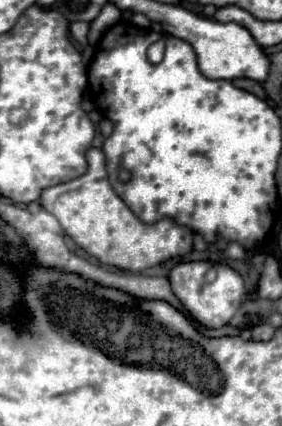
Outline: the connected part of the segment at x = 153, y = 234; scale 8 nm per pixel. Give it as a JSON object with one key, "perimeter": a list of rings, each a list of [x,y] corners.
{"perimeter":[[[91,147],[87,151],[87,163],[89,163],[89,171],[85,175],[81,175],[79,179],[49,187],[41,195],[43,209],[47,209],[51,215],[57,217],[57,221],[63,227],[63,231],[75,243],[79,243],[79,247],[83,247],[89,255],[99,259],[103,265],[113,265],[113,267],[117,267],[121,271],[145,271],[145,269],[155,267],[155,265],[167,261],[167,259],[187,255],[193,249],[193,233],[187,227],[181,227],[181,225],[173,223],[171,219],[161,219],[157,223],[147,225],[147,223],[139,221],[131,213],[131,209],[121,201],[121,197],[117,197],[117,193],[111,189],[109,179],[97,179],[95,181],[95,175],[107,175],[107,171],[105,171],[105,155],[103,155],[101,149]]]}

